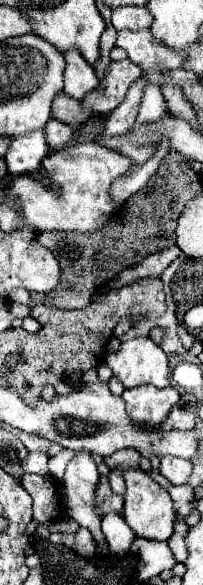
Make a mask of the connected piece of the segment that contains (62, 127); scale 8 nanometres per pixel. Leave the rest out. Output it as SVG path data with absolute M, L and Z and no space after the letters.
M51 119L45 125L45 139L47 139L47 145L51 149L65 147L65 143L71 139L71 135L73 135L71 127L65 125L65 123L61 123L61 121L57 121L57 119Z

